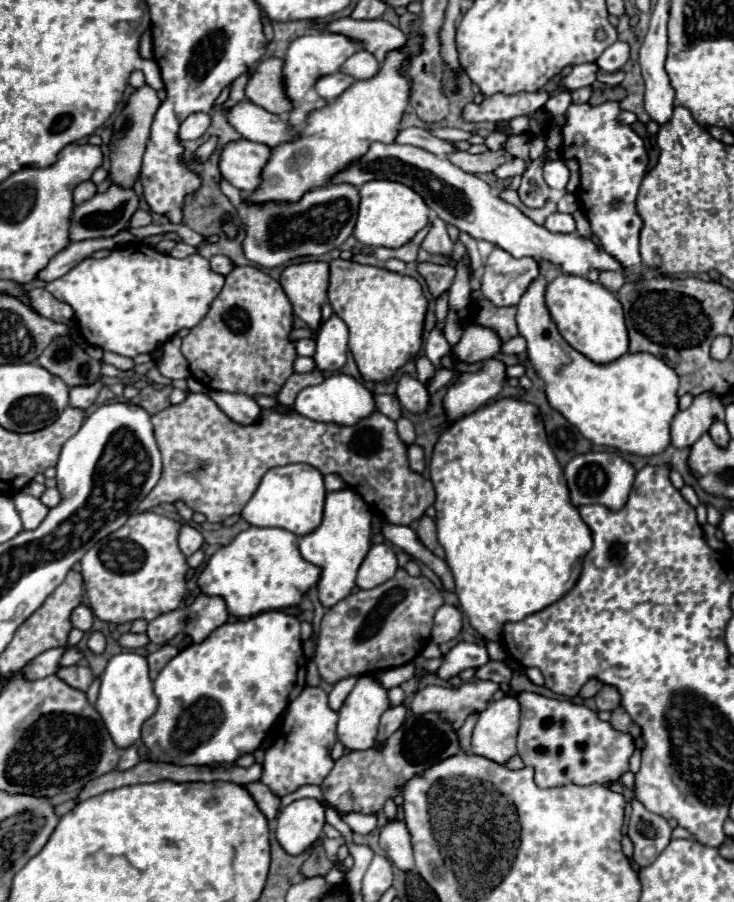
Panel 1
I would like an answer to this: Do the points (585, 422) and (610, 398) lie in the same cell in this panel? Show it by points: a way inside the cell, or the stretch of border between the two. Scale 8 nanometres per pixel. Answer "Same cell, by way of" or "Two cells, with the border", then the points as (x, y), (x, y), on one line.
Same cell, by way of (598, 423)

